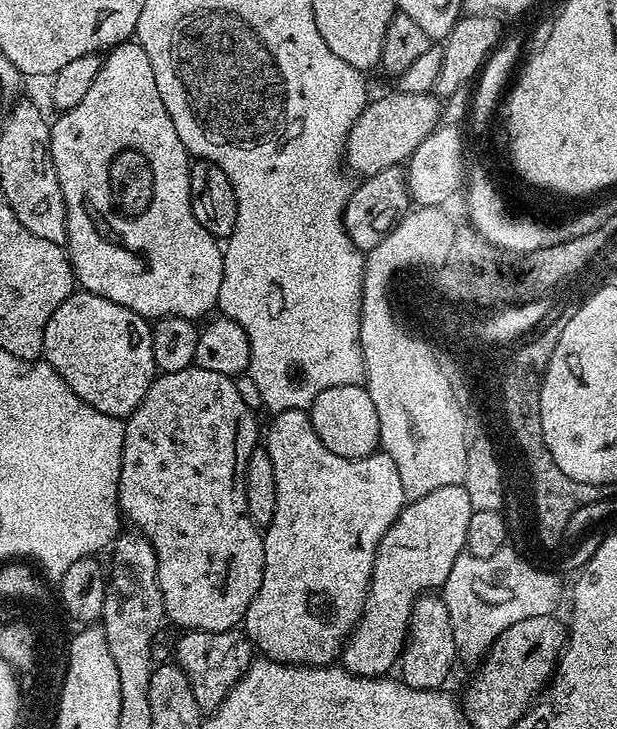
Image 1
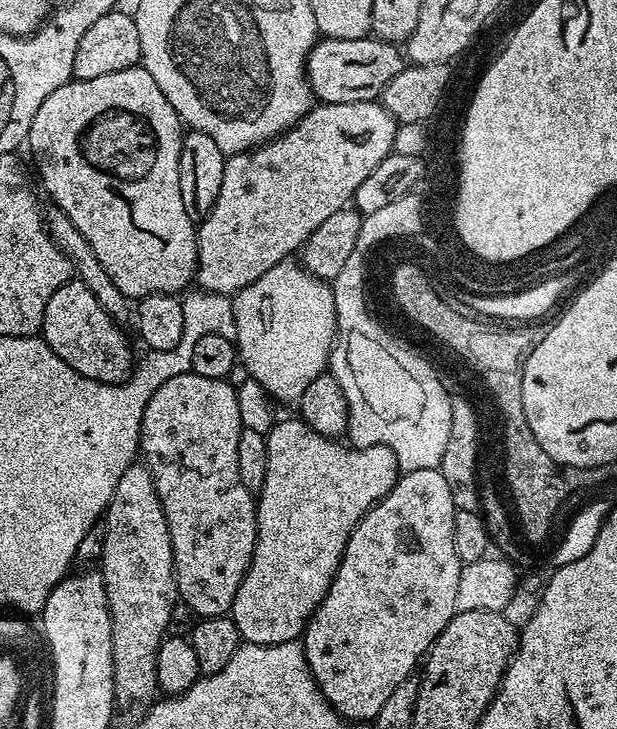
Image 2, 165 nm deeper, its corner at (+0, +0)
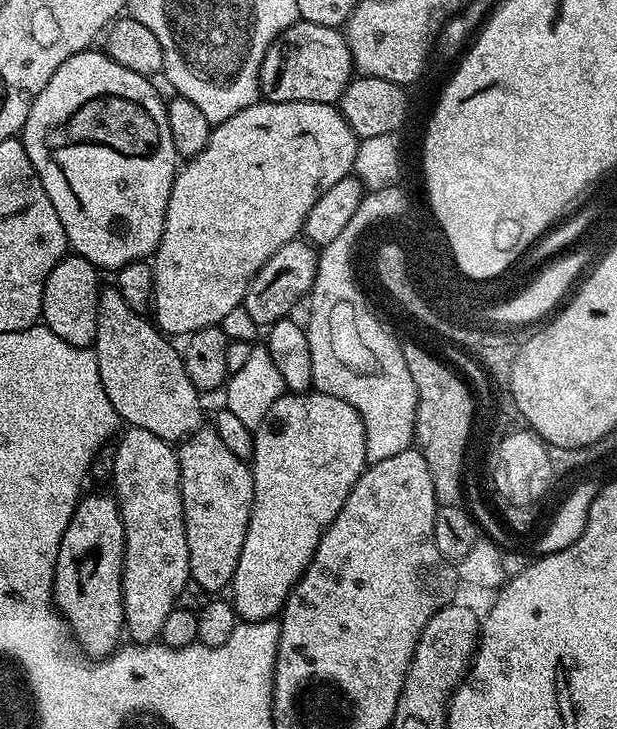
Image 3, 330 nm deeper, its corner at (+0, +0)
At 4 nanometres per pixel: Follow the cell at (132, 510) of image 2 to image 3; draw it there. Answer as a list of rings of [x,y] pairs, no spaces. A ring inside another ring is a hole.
[[[128,426],[123,432],[115,441],[111,491],[124,527],[124,627],[131,643],[150,644],[159,641],[166,618],[181,603],[180,595],[190,584],[190,546],[186,546],[180,493],[180,457],[169,441],[150,434],[150,430]]]

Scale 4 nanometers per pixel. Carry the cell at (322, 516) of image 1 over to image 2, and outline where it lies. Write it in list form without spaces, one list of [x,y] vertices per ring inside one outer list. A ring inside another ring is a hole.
[[[299,418],[284,420],[273,424],[267,433],[268,438],[268,462],[266,470],[266,482],[258,494],[256,500],[256,545],[248,572],[242,578],[242,586],[238,586],[238,594],[234,594],[232,611],[230,613],[236,628],[240,632],[241,641],[250,644],[285,644],[291,640],[299,641],[304,635],[304,627],[308,625],[308,619],[314,614],[314,610],[326,598],[330,590],[330,582],[340,565],[342,554],[346,550],[346,542],[358,526],[358,522],[376,505],[385,494],[396,485],[402,473],[396,455],[384,444],[369,444],[367,446],[347,446],[343,448],[335,439],[318,434],[309,424],[305,424]]]

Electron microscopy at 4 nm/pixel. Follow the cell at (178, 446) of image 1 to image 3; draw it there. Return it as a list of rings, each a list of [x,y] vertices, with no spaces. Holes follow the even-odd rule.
[[[204,426],[200,431],[189,436],[187,440],[179,445],[178,455],[180,457],[180,493],[182,494],[182,510],[184,511],[184,525],[186,526],[186,546],[190,546],[190,580],[193,585],[197,584],[208,594],[220,594],[229,587],[234,578],[234,570],[238,566],[238,558],[242,554],[242,542],[246,542],[246,530],[250,522],[252,513],[252,501],[254,500],[254,478],[252,477],[251,467],[245,461],[239,460],[234,454],[230,454],[230,449],[226,442],[216,433],[215,427]]]

